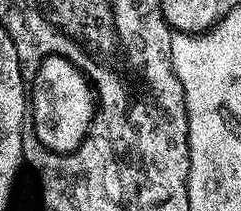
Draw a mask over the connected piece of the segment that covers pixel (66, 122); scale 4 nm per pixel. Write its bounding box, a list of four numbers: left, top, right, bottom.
[29,55,95,153]

